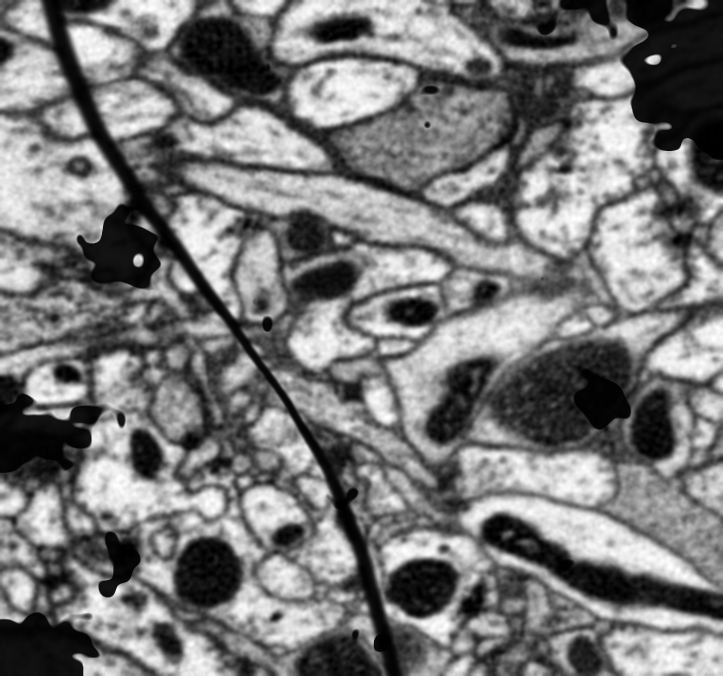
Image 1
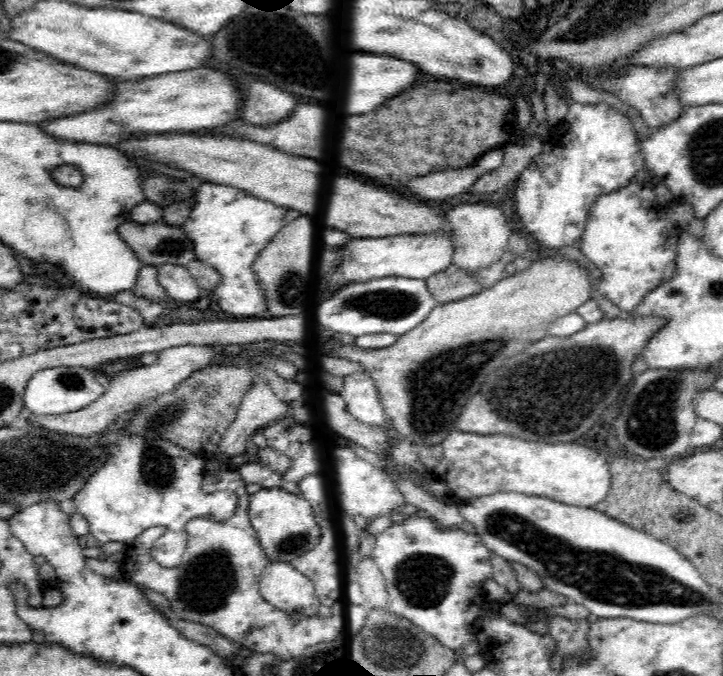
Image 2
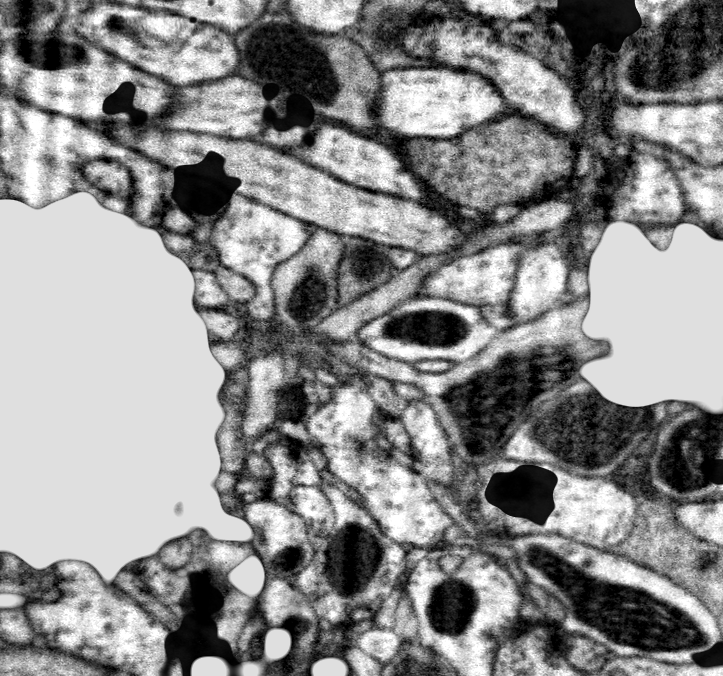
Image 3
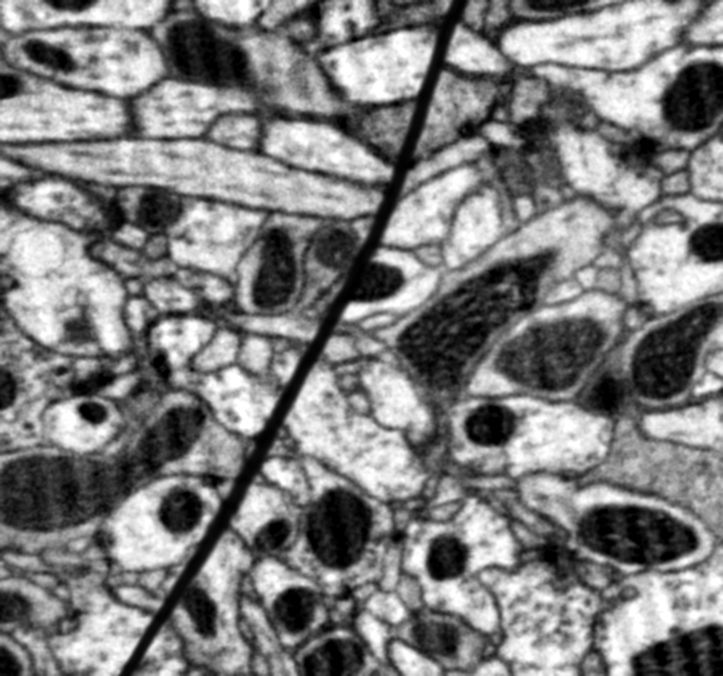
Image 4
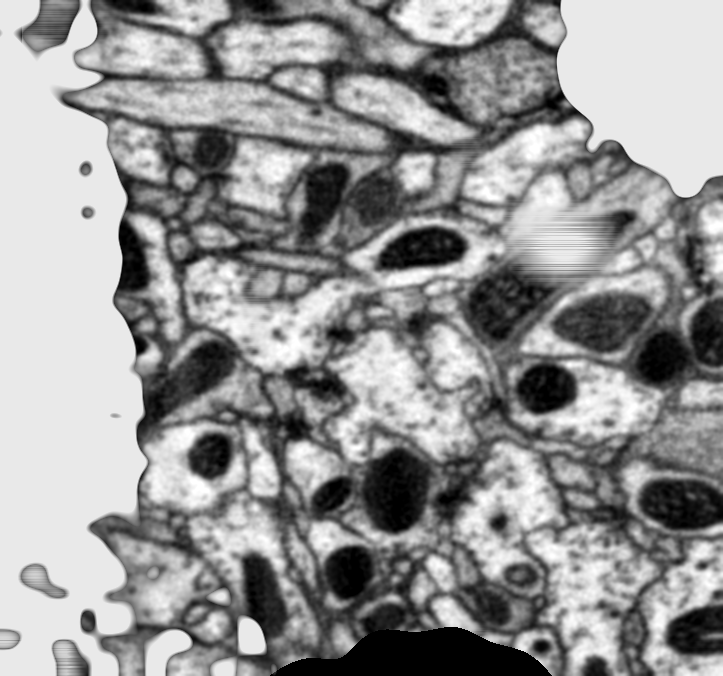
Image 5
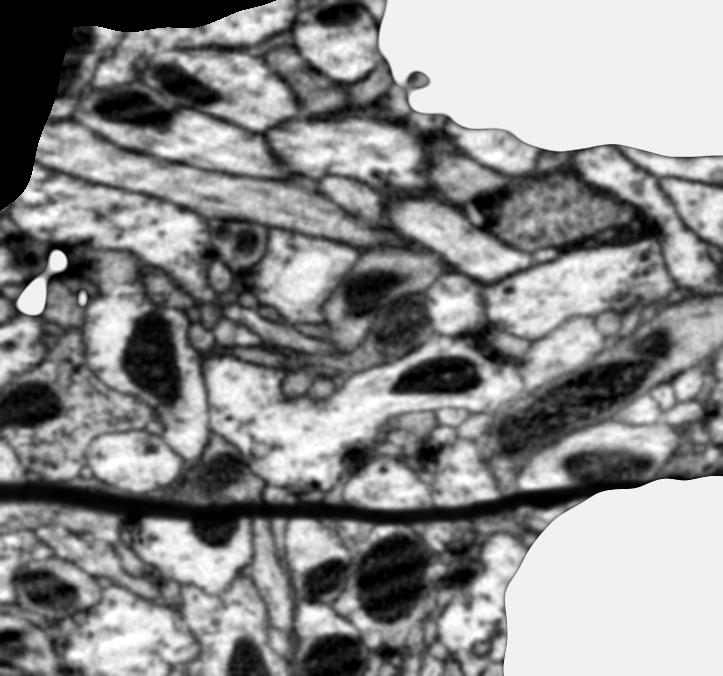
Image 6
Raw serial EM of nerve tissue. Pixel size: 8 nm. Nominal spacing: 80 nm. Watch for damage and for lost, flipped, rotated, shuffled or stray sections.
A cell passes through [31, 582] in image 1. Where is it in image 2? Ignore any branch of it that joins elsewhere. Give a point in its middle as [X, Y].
[101, 619]

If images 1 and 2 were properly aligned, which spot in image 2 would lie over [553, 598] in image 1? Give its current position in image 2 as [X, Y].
[552, 593]

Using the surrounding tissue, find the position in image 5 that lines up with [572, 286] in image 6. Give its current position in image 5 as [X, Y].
[540, 150]

